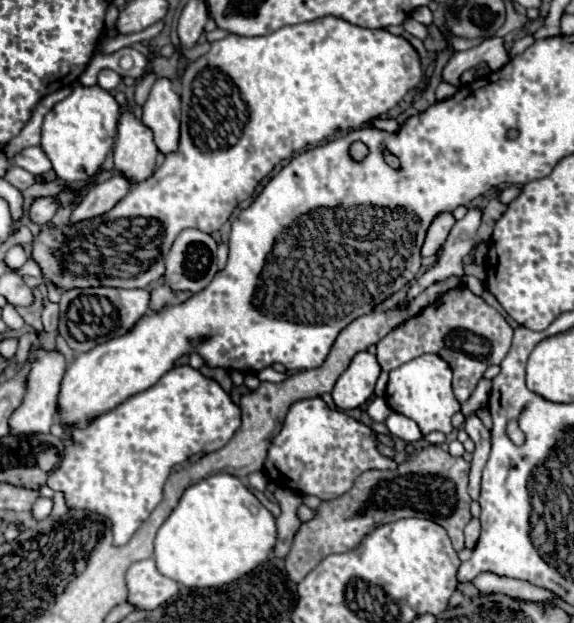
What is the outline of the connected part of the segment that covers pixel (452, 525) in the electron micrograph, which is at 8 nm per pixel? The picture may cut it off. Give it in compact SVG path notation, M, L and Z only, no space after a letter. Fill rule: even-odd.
M426 446L412 458L398 464L396 470L362 472L352 490L336 500L322 502L312 522L302 522L292 550L288 552L286 570L294 582L302 582L306 574L328 554L354 550L360 540L374 528L402 518L430 518L438 522L450 536L456 552L464 548L464 526L470 522L468 496L470 464L464 458L454 458L440 446Z

